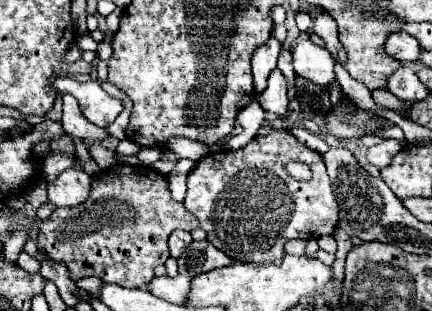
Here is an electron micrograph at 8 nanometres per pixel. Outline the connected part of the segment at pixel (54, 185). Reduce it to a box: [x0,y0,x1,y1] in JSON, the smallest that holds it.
[48,167,90,207]

